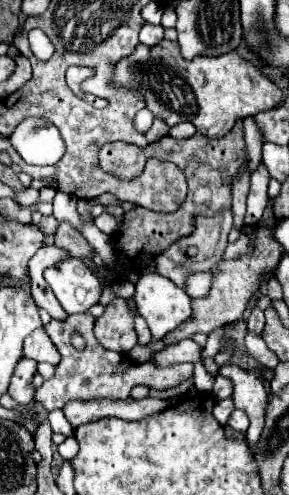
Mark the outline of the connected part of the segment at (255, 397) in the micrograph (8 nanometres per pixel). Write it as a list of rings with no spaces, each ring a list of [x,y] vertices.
[[[230,363],[222,365],[218,374],[228,377],[234,383],[234,393],[232,393],[234,407],[246,411],[246,415],[250,417],[250,427],[246,431],[246,443],[248,447],[254,447],[260,439],[260,433],[264,427],[264,413],[268,405],[268,393],[264,389],[264,383],[256,375]]]

